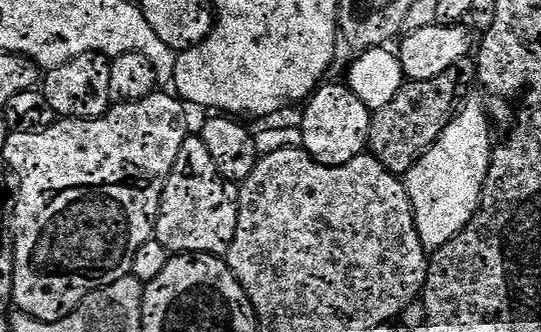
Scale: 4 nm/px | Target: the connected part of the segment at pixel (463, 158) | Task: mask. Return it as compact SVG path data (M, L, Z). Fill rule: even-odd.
M459 119L452 120L440 134L437 141L427 149L415 166L405 176L406 195L412 209L412 222L418 243L428 251L440 249L449 241L458 239L462 229L466 227L468 215L480 203L486 193L486 175L490 175L490 149L484 149L482 127L470 123L462 123Z

